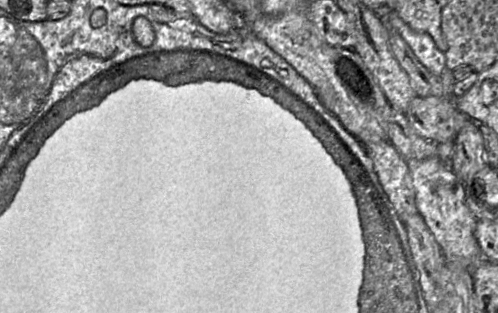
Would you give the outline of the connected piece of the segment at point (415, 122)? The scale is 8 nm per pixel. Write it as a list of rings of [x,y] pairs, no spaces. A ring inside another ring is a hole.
[[[452,96],[415,97],[405,116],[419,136],[439,143],[454,142],[459,131],[472,120],[458,110]]]

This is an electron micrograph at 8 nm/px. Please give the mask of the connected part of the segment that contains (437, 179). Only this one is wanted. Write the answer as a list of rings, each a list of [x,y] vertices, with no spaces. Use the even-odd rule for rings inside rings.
[[[437,157],[406,161],[415,190],[417,209],[442,248],[446,259],[473,264],[482,258],[475,237],[475,230],[479,220],[469,210],[465,202],[465,186],[454,175],[452,168]]]

